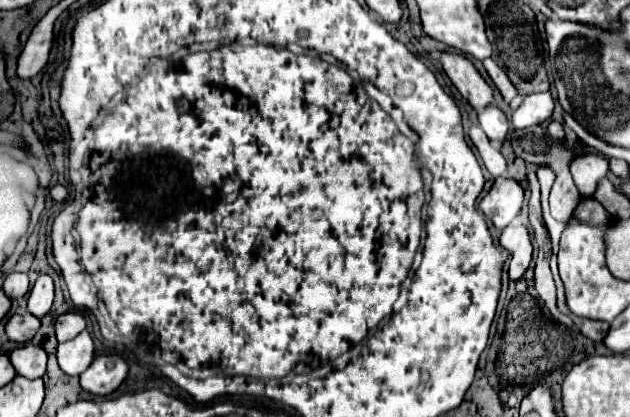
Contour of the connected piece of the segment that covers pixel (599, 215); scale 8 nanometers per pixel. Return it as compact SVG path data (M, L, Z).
M581 198L580 205L574 211L574 217L586 221L588 225L604 225L609 223L610 216L604 207L594 198Z

